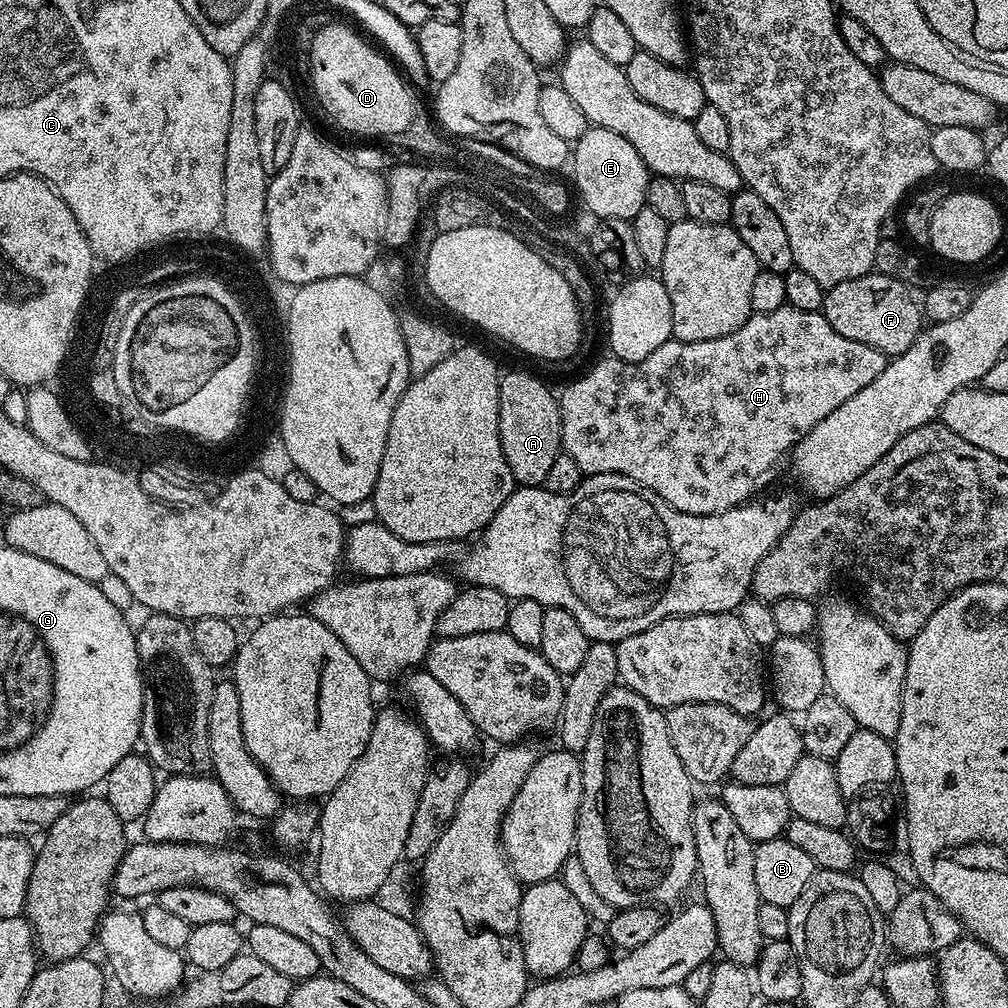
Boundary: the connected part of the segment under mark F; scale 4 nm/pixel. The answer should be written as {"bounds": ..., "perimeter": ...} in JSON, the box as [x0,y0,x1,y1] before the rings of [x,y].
{"bounds":[823,270,922,357],"perimeter":[[[875,270],[865,276],[838,282],[838,286],[827,289],[824,294],[823,313],[826,322],[854,342],[874,346],[874,350],[884,353],[885,357],[900,356],[918,338],[922,331],[922,308],[911,296],[909,285],[892,276],[884,276]]]}

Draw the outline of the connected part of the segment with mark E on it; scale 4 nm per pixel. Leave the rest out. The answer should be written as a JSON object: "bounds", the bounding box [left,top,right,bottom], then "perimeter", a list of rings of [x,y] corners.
{"bounds":[570,126,650,221],"perimeter":[[[589,126],[574,142],[570,152],[570,169],[576,179],[576,188],[584,199],[583,207],[605,220],[618,218],[631,221],[638,210],[646,207],[650,173],[638,150],[614,134],[614,130]]]}

